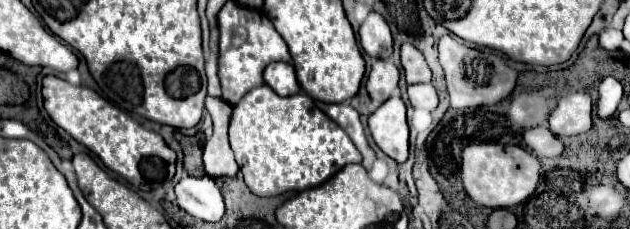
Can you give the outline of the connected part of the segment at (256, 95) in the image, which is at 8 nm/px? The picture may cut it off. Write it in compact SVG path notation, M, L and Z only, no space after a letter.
M267 84L253 88L233 106L229 142L247 188L261 198L323 184L347 164L361 162L359 150L307 94L277 96Z

